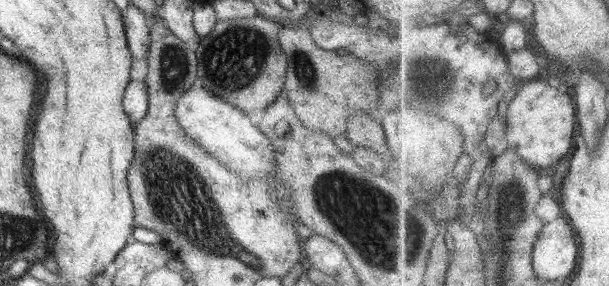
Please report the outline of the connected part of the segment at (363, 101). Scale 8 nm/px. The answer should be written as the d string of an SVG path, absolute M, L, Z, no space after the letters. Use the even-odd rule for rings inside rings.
M292 23L282 25L278 33L278 40L284 54L287 56L287 72L285 78L285 93L292 103L294 111L306 128L325 134L326 137L334 140L338 136L347 134L347 121L357 112L378 113L386 105L386 102L378 97L376 88L372 88L374 76L370 72L360 70L364 66L364 61L356 57L353 53L327 51L320 48L311 37L309 29L296 27Z

